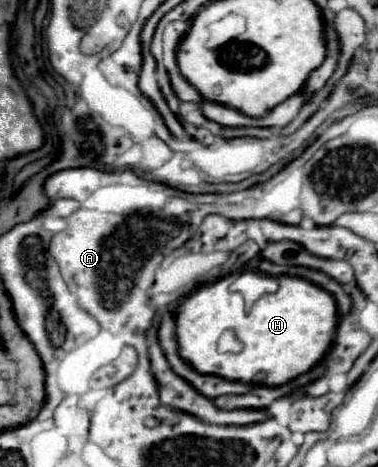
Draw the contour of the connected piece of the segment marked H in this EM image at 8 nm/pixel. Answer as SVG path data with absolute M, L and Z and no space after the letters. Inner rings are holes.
M225 276L211 284L203 284L197 290L193 290L179 306L179 312L175 318L177 320L177 328L175 328L177 346L179 346L181 358L189 362L193 370L199 370L199 374L213 374L213 376L221 376L221 378L243 382L243 384L281 386L281 384L291 382L299 374L305 374L323 358L323 354L331 346L331 338L337 326L337 304L335 304L335 298L327 294L327 290L307 282L305 278L279 276L277 292L261 296L253 304L253 310L245 312L245 318L241 318L239 322L237 310L233 314L229 312L231 308L237 308L237 304L227 304L227 290L229 290L231 280L233 276ZM225 330L233 330L237 340L243 344L243 350L239 354L221 354L217 350L217 340Z

